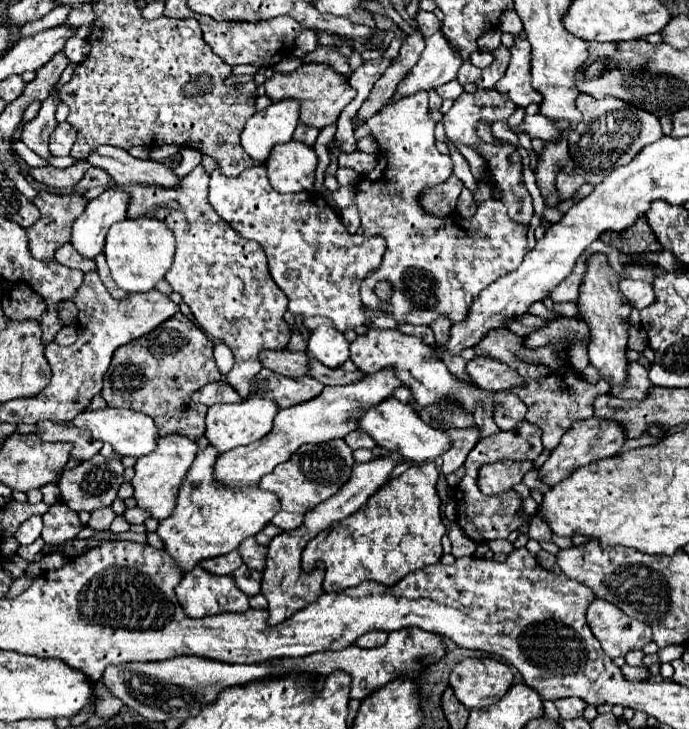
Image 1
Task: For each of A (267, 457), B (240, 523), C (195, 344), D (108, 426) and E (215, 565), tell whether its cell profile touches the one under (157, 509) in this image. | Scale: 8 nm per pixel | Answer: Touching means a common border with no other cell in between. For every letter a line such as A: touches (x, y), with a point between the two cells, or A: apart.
A: apart
B: touches (179, 486)
C: touches (179, 435)
D: touches (153, 450)
E: apart

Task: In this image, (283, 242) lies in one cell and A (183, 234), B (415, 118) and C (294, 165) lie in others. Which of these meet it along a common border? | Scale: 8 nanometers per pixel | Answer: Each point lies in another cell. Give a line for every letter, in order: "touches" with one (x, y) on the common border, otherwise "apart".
A: touches (247, 239)
B: touches (374, 271)
C: touches (278, 191)

